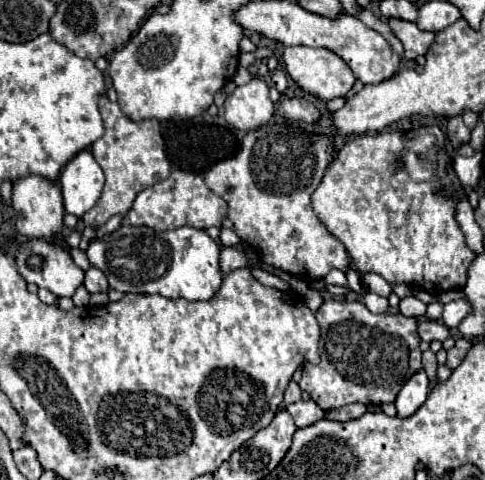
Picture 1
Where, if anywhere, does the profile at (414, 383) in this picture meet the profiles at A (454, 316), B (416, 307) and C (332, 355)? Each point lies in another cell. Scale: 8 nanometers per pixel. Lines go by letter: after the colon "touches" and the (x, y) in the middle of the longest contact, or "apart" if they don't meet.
A: apart
B: apart
C: touches (405, 382)

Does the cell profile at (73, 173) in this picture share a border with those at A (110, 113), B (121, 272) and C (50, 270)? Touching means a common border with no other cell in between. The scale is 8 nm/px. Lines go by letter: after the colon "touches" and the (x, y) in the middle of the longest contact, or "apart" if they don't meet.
A: touches (103, 184)
B: apart
C: apart

